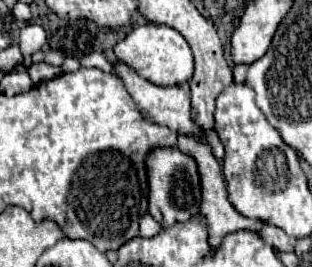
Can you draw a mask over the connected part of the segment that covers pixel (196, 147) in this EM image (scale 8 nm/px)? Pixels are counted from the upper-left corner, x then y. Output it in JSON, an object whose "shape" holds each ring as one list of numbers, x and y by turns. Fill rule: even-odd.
{"shape":[[181,135,177,149,181,153,193,157,195,163,197,163,197,167,199,167,199,177,201,177,201,209,199,209,199,213,205,217,205,223,207,223,211,251,217,251,219,249,219,243,223,241,223,237,227,233,235,233,235,231,257,231,257,229,263,227,261,221,253,221,253,219,243,217,229,203,229,199,227,199,227,185,225,185,225,179,223,179,223,171,221,171,217,159,213,157,213,151,211,151,211,145,209,145,207,137,185,137,185,135]]}

